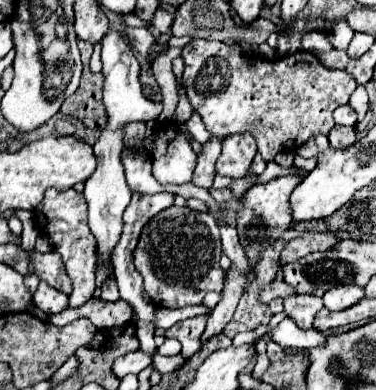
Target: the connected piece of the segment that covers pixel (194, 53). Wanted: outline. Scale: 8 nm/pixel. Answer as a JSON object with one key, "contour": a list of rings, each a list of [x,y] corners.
{"contour":[[[192,39],[184,49],[182,57],[186,61],[182,81],[186,87],[186,95],[194,111],[202,115],[206,129],[224,139],[226,135],[234,133],[252,133],[258,145],[258,153],[264,161],[272,161],[276,153],[298,149],[314,135],[328,135],[334,127],[332,113],[336,107],[346,105],[350,95],[354,93],[356,85],[354,77],[346,71],[334,71],[324,67],[316,55],[308,51],[298,51],[276,61],[260,59],[260,55],[244,55],[240,45],[226,45],[222,41],[208,41],[208,39]]]}

